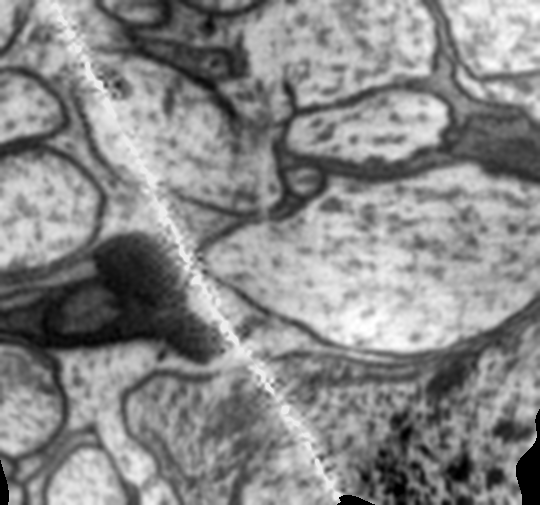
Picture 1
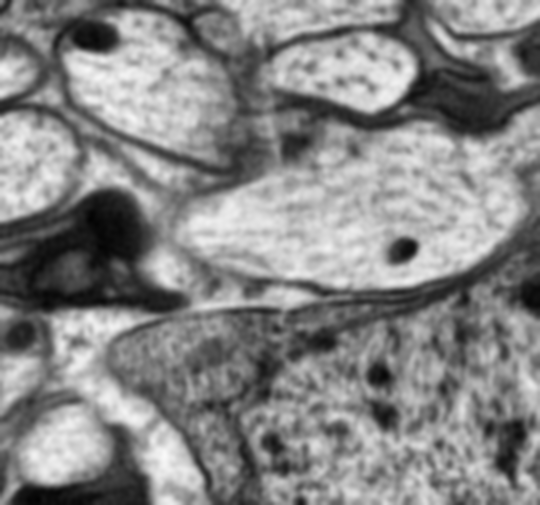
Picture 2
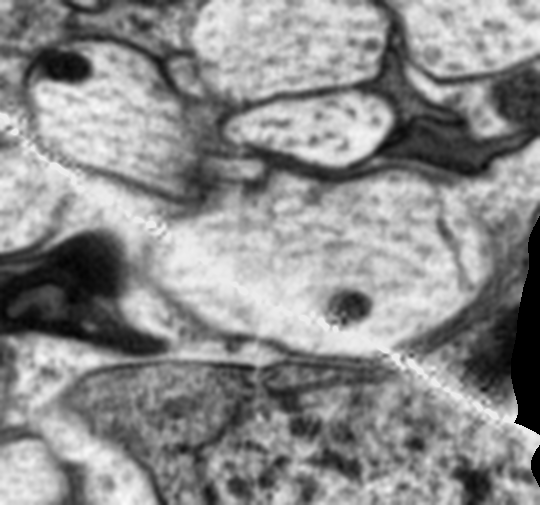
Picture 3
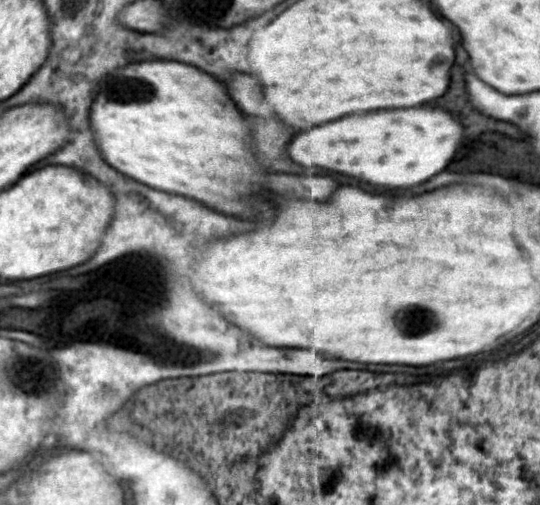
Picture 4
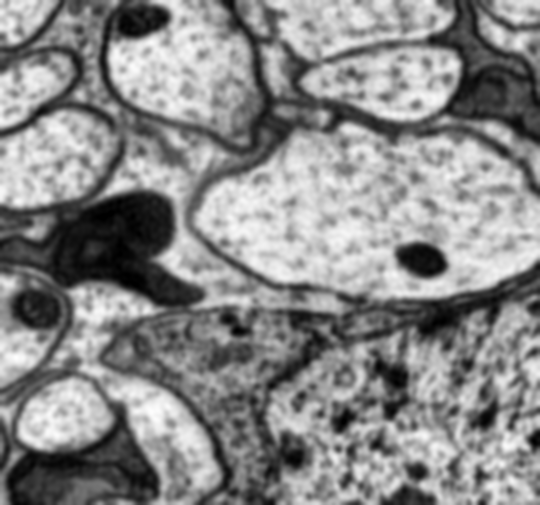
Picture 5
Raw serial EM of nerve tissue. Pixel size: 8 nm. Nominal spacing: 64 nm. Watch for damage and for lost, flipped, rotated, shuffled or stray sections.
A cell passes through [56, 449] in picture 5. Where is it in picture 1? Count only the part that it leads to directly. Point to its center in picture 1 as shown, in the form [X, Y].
[90, 490]

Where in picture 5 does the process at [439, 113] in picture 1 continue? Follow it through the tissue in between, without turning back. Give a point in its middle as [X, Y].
[393, 85]

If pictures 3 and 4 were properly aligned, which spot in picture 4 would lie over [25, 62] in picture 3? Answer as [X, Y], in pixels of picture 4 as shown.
[93, 88]

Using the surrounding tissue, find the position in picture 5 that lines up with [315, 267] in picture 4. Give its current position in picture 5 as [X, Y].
[322, 197]

